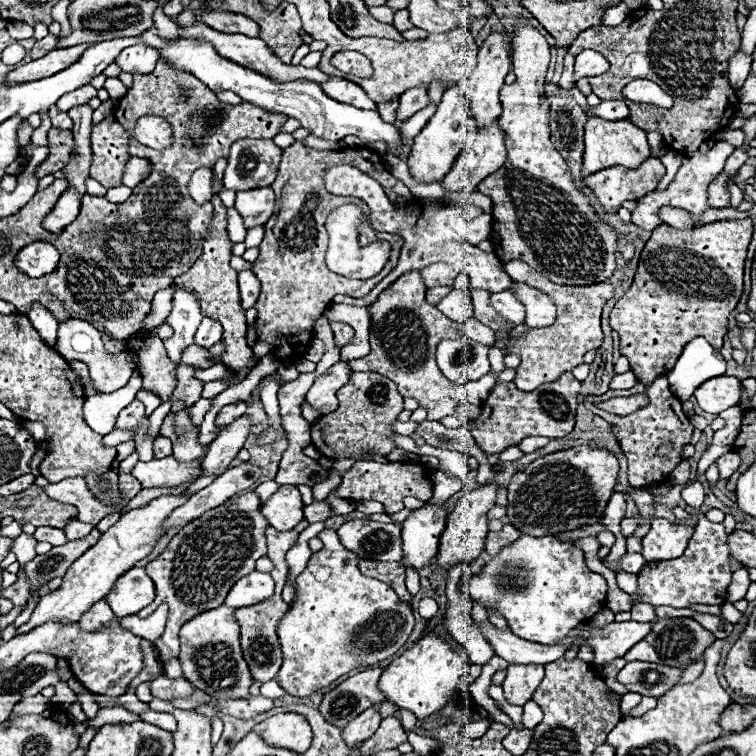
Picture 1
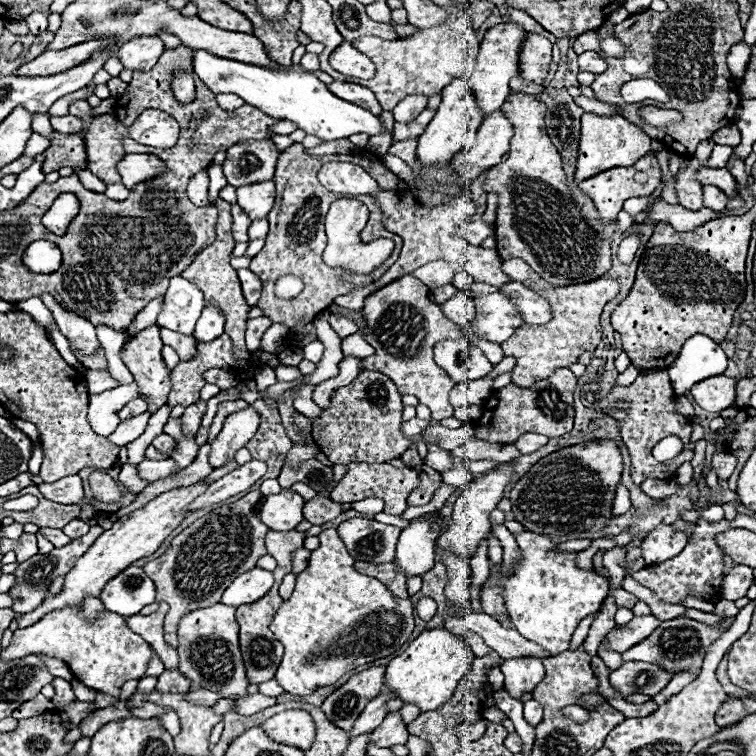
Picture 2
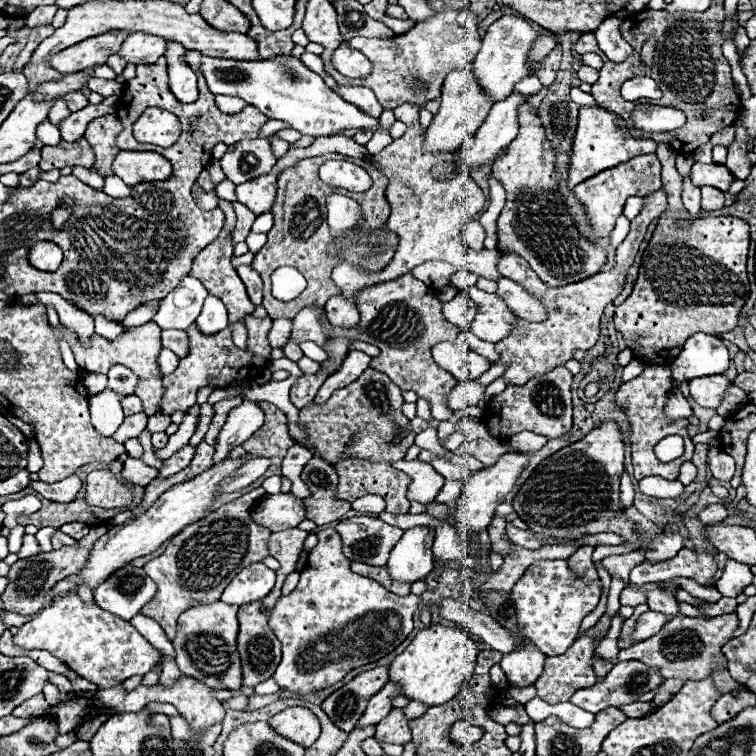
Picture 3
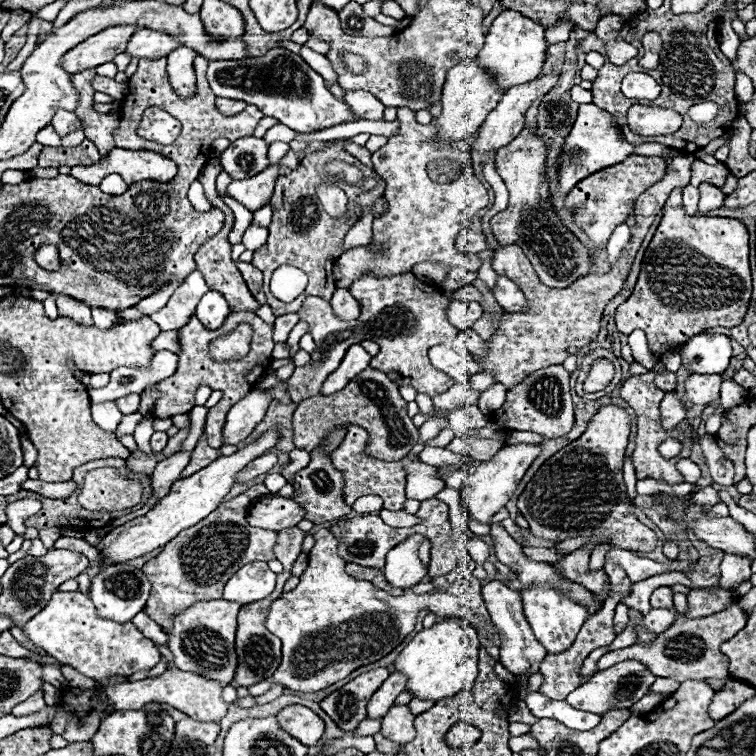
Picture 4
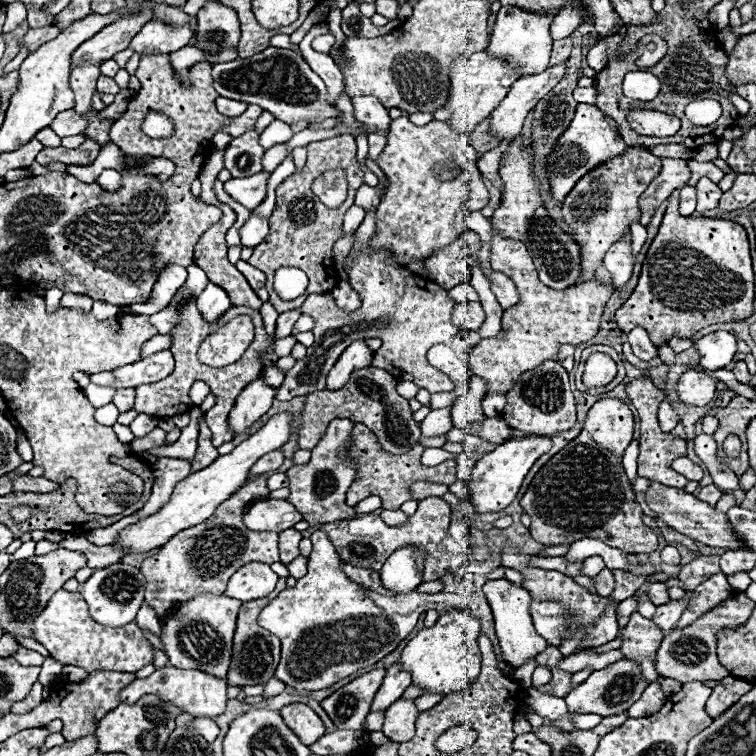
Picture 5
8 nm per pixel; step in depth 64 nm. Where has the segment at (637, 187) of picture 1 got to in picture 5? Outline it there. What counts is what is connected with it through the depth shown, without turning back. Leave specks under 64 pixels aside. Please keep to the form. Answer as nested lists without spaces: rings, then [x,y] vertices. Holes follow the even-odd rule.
[[[632,146],[626,150],[624,156],[612,158],[590,170],[564,198],[562,214],[566,222],[574,228],[574,240],[582,248],[582,276],[578,278],[578,282],[594,278],[598,262],[604,258],[608,248],[624,230],[628,230],[630,222],[638,222],[638,198],[648,188],[648,184],[660,174],[660,170],[662,158],[650,154],[640,146]]]

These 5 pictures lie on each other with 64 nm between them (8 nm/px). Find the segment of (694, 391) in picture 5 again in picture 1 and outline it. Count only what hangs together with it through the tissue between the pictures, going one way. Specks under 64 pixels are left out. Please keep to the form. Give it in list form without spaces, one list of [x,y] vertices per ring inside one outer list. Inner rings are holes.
[[[718,376],[704,382],[696,392],[694,398],[698,406],[710,414],[720,414],[740,402],[742,394],[742,380],[736,376]]]

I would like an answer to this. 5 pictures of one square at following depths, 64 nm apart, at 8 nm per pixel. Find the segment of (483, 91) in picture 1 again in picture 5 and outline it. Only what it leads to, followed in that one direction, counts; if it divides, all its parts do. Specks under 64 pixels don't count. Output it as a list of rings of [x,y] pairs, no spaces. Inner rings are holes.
[[[502,6],[496,16],[494,30],[490,34],[490,44],[486,50],[488,54],[492,54],[492,58],[504,58],[506,62],[510,62],[510,66],[516,66],[516,74],[520,74],[520,78],[528,74],[538,74],[548,66],[552,48],[552,38],[550,38],[552,20],[554,16],[530,14],[514,6]]]

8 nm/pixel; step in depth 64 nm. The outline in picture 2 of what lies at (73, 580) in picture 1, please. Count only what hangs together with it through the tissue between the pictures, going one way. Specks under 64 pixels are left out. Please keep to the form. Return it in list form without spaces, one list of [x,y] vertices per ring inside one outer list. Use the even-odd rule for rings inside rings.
[[[196,482],[188,488],[178,488],[178,490],[170,490],[164,492],[160,496],[156,496],[154,500],[150,500],[144,508],[134,510],[130,514],[126,514],[124,518],[120,518],[118,522],[114,522],[114,526],[110,530],[106,530],[92,546],[90,550],[76,562],[76,566],[64,576],[64,588],[62,592],[48,596],[36,610],[32,610],[30,614],[24,614],[18,622],[18,628],[24,628],[36,620],[40,620],[44,614],[50,614],[52,610],[64,610],[64,606],[82,606],[86,596],[100,596],[100,590],[116,576],[120,574],[120,570],[126,570],[128,566],[132,566],[136,560],[150,556],[154,550],[160,548],[160,544],[166,540],[166,536],[186,518],[182,512],[184,508],[196,498],[200,496],[204,490],[208,488],[208,484]]]

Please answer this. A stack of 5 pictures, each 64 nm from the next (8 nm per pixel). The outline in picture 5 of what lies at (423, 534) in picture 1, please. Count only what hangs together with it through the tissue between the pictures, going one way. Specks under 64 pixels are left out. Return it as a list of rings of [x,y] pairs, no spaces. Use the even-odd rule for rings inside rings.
[[[402,546],[400,550],[394,550],[388,556],[388,560],[380,570],[380,576],[382,584],[388,590],[406,594],[416,590],[418,584],[422,584],[424,574],[422,570],[424,570],[424,550],[416,546]]]

